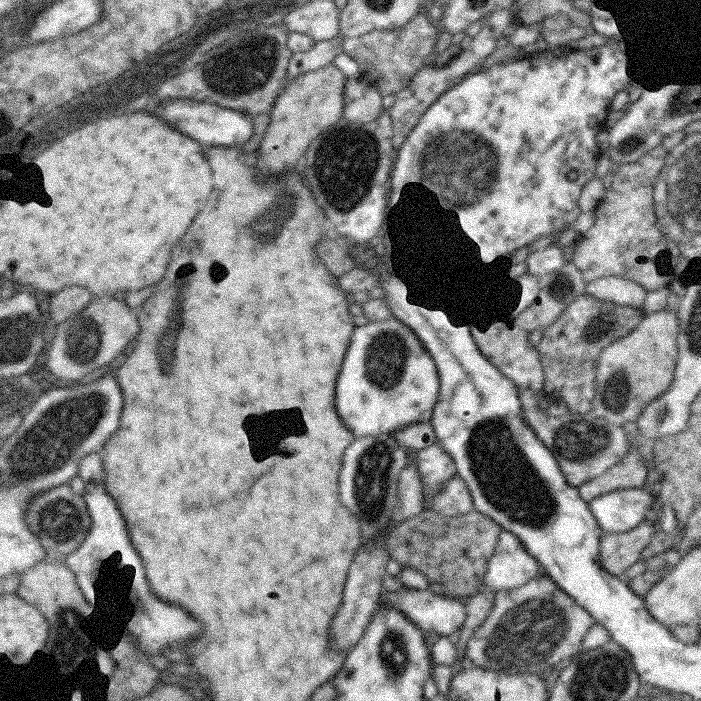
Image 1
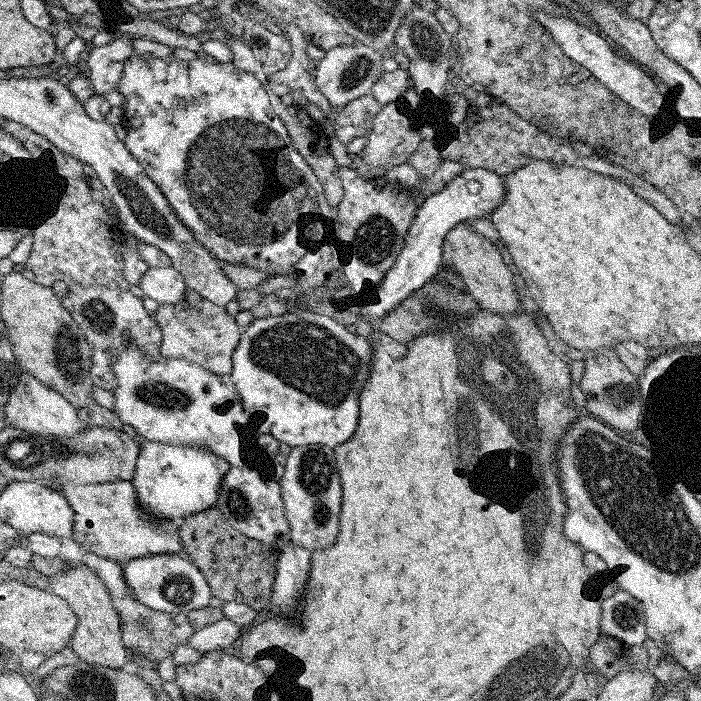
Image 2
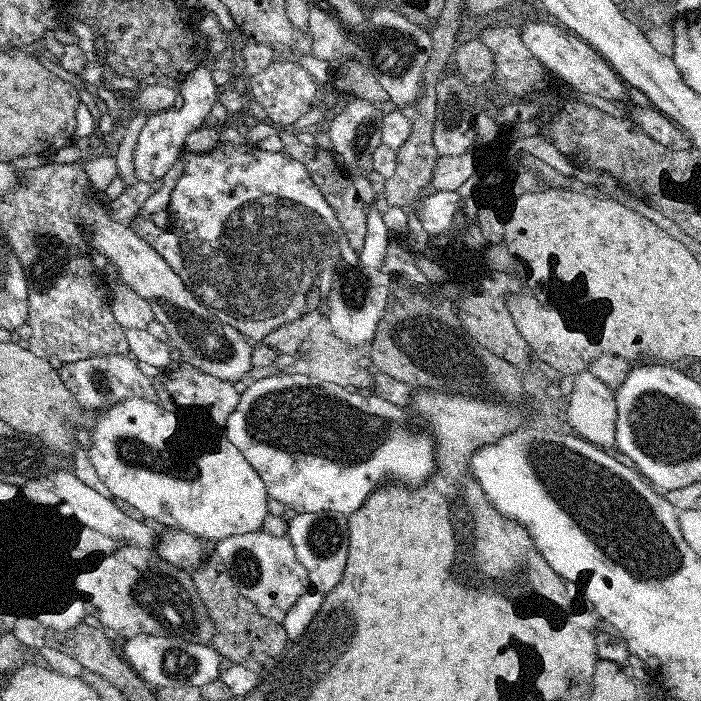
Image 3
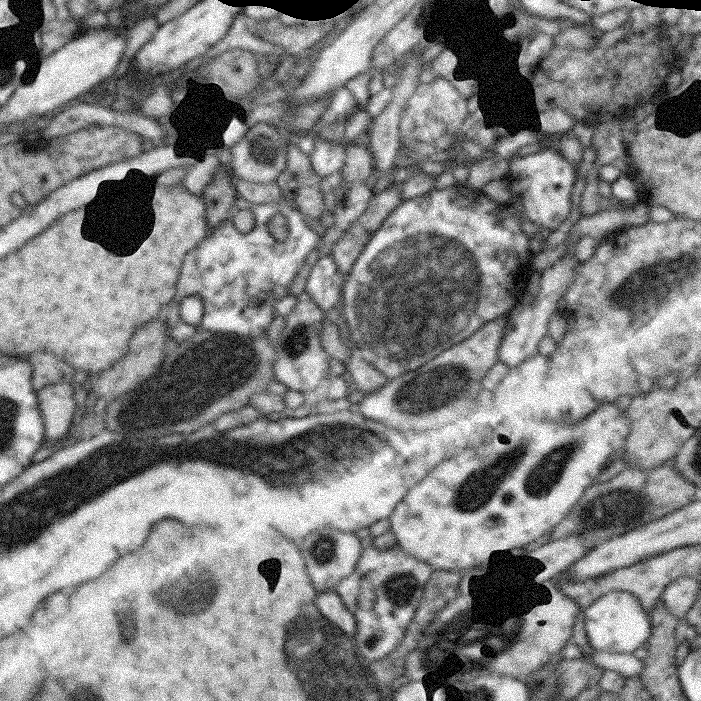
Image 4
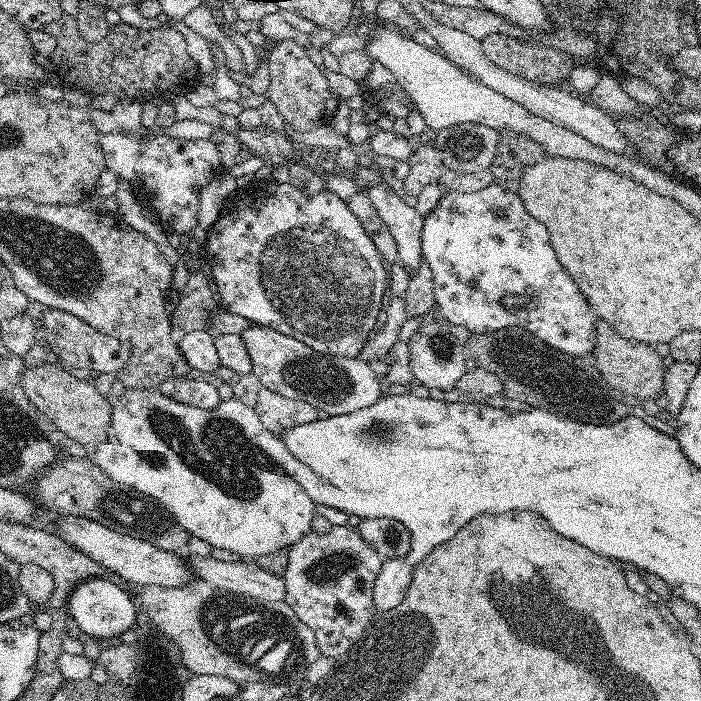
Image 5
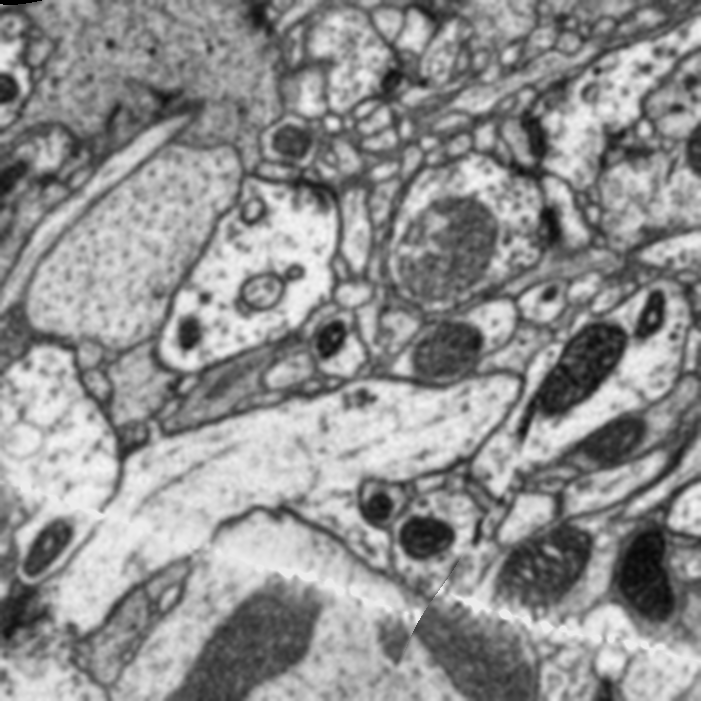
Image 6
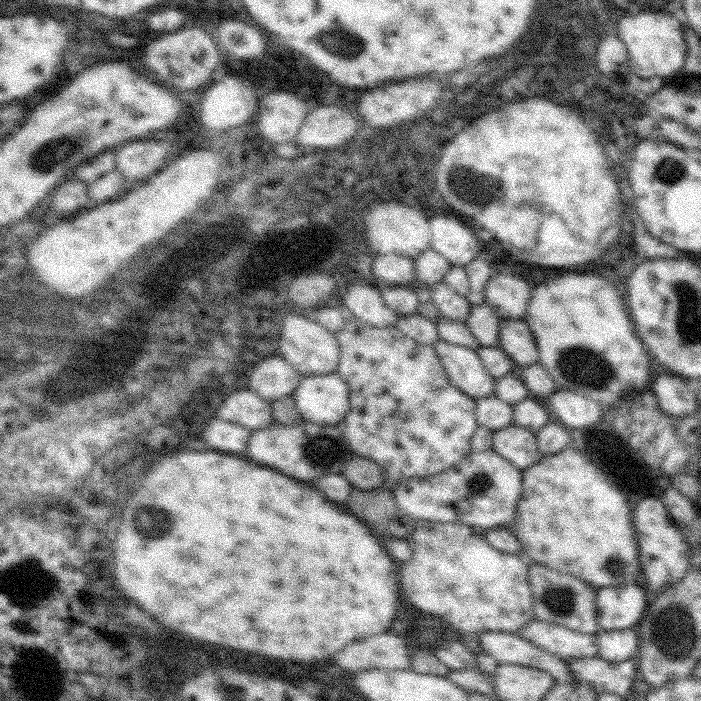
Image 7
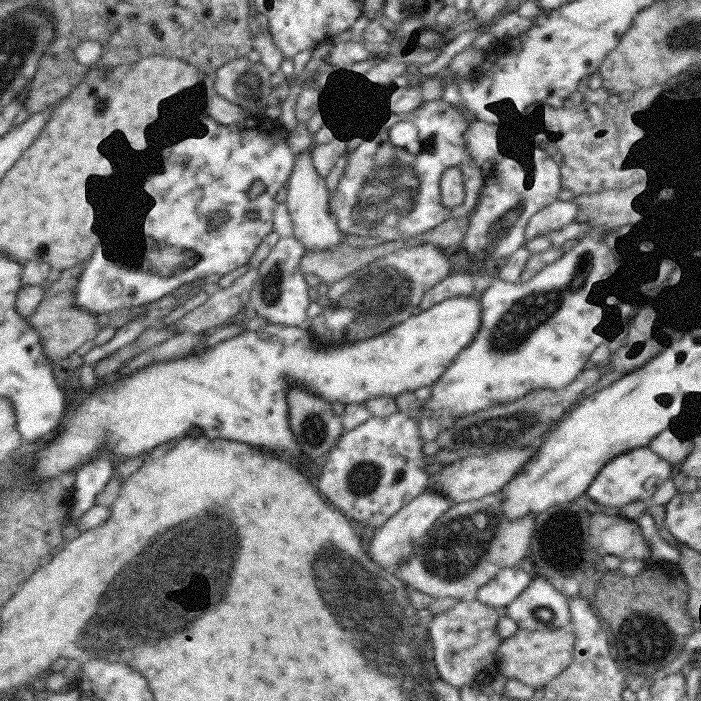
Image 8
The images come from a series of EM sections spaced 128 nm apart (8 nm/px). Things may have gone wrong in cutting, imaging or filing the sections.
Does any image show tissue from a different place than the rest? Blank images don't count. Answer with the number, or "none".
7

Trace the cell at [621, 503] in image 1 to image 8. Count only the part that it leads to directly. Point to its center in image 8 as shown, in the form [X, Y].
[635, 476]

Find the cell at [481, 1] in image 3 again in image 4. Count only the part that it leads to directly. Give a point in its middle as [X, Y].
[297, 40]

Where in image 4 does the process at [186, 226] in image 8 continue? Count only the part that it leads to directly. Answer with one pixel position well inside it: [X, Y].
[239, 277]

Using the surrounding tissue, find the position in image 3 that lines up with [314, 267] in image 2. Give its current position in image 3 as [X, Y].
[313, 335]

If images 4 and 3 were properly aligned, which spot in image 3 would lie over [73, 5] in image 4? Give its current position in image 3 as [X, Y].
[654, 6]

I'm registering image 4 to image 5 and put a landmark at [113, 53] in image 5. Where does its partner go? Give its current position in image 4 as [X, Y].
[615, 69]

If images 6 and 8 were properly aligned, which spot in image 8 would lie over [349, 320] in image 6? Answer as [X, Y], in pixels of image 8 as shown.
[299, 254]

